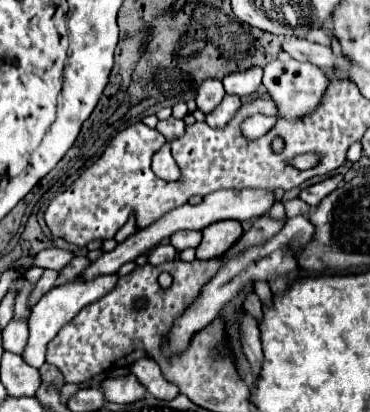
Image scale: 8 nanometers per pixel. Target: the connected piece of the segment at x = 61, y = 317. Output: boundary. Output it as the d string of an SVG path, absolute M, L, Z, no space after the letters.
M101 274L95 276L91 280L87 278L79 278L75 276L73 280L51 288L49 292L45 292L41 296L41 300L33 306L31 310L31 318L29 318L29 342L27 348L23 352L23 360L31 366L41 366L45 362L45 346L47 342L59 332L59 328L63 328L63 324L67 324L83 306L99 300L101 296L105 296L107 292L111 292L115 288L115 282L119 280L119 274Z

